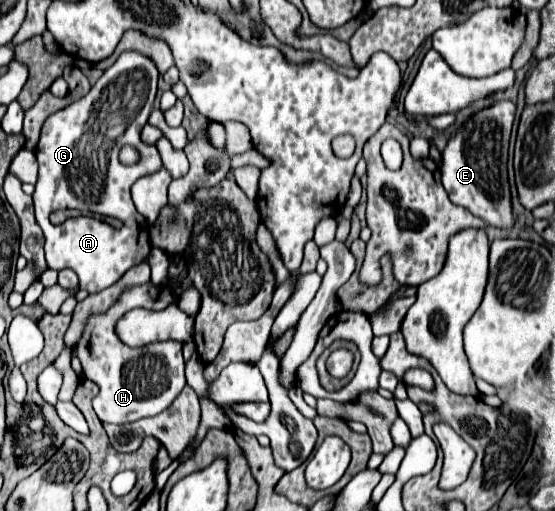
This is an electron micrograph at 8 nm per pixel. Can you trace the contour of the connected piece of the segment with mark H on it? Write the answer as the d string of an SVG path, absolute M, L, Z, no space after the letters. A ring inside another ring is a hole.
M152 282L126 288L118 300L104 312L92 314L84 322L84 332L76 344L76 356L82 362L84 378L98 384L100 392L92 400L92 408L102 422L124 424L136 422L146 416L160 414L186 386L182 344L176 340L152 342L140 348L130 348L114 334L116 320L132 308L168 308L174 302L174 290L170 284L154 286Z

